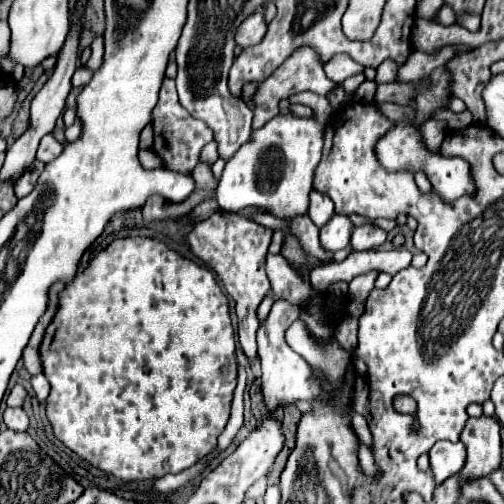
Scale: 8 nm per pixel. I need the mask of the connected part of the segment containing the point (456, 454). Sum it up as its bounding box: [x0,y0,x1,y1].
[430,441,466,483]

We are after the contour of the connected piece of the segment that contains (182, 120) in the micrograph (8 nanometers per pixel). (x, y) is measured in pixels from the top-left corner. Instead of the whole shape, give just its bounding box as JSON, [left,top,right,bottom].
[152,79,212,175]

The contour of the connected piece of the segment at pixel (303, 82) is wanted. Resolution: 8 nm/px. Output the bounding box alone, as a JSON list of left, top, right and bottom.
[252,47,338,129]

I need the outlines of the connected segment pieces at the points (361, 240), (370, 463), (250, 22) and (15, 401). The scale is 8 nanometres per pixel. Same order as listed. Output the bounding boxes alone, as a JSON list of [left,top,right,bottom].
[[350,223,386,251],[358,441,378,476],[236,11,266,49],[6,385,26,407]]

